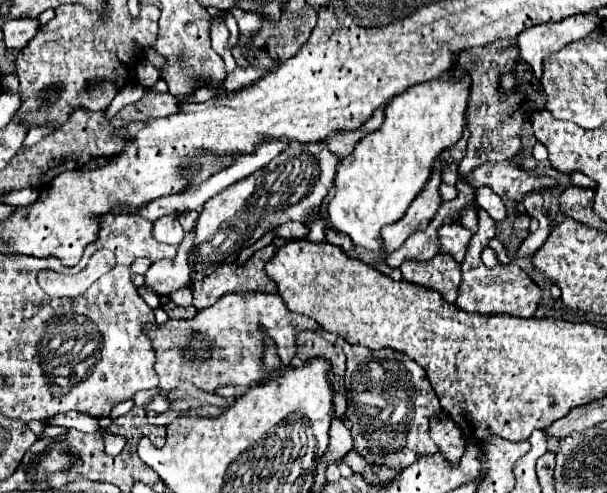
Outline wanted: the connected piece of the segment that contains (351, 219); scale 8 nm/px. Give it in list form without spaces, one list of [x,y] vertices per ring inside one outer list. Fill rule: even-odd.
[[[470,76],[438,78],[414,84],[394,96],[384,108],[382,126],[366,134],[336,170],[334,192],[328,202],[328,216],[336,230],[348,234],[356,246],[380,250],[380,230],[404,216],[408,204],[428,182],[432,164],[440,152],[456,142],[466,128],[466,102]]]

